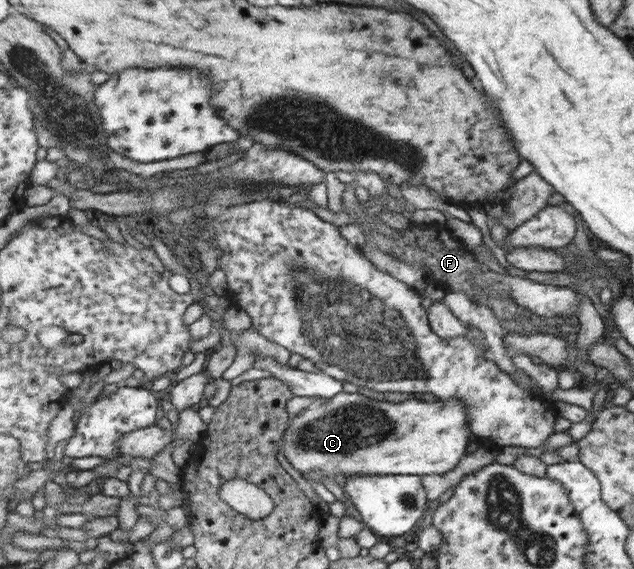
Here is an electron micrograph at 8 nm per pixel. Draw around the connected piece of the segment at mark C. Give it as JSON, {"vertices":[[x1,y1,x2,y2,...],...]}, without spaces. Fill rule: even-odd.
{"vertices":[[342,392,332,401,318,408,308,408,292,418,289,429,285,431,281,450,290,464,303,472,305,477,314,481,331,477,345,485,345,479,356,474,423,476,448,473,456,469,466,455,472,433,467,405,458,398,439,399,432,403,410,398,392,403,390,400,368,399,358,393]]}

